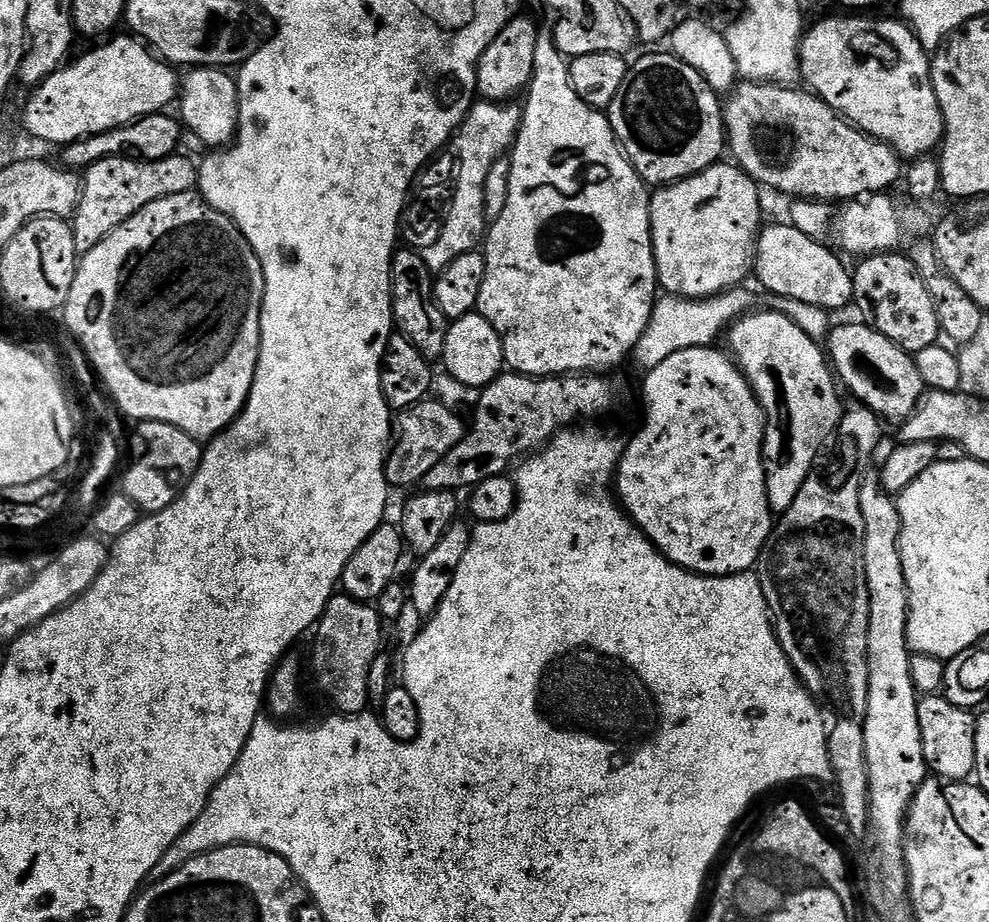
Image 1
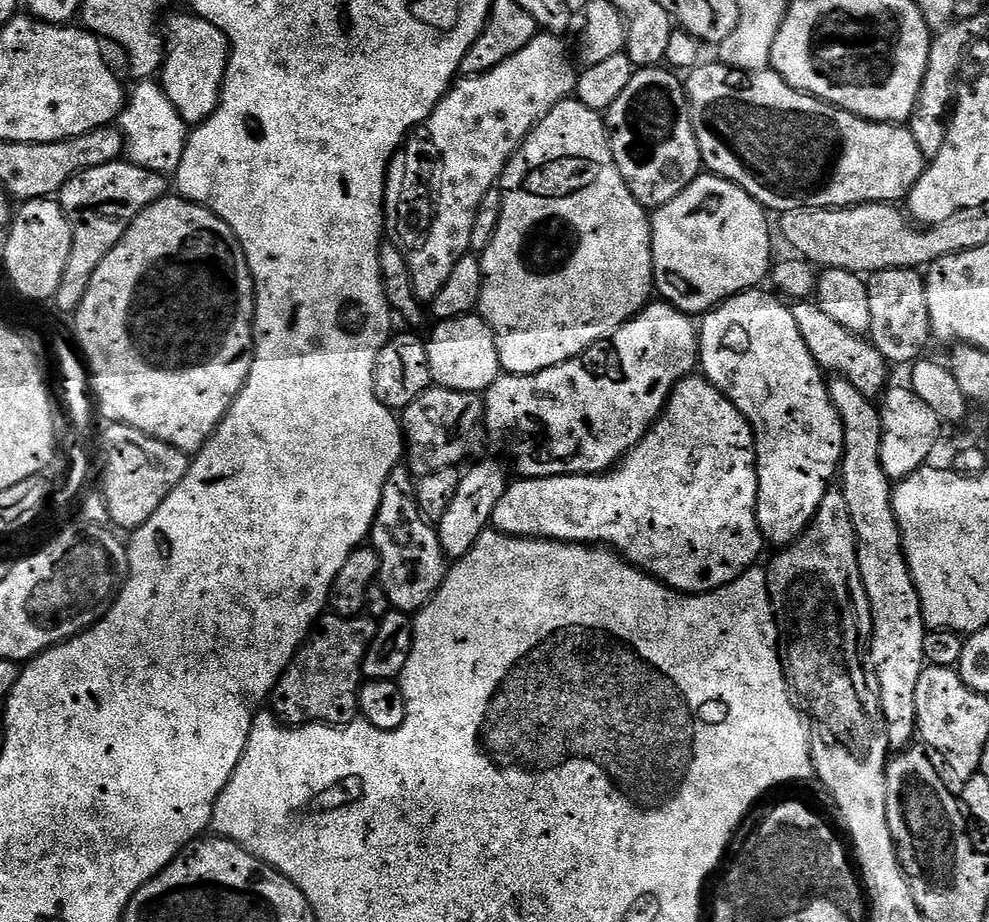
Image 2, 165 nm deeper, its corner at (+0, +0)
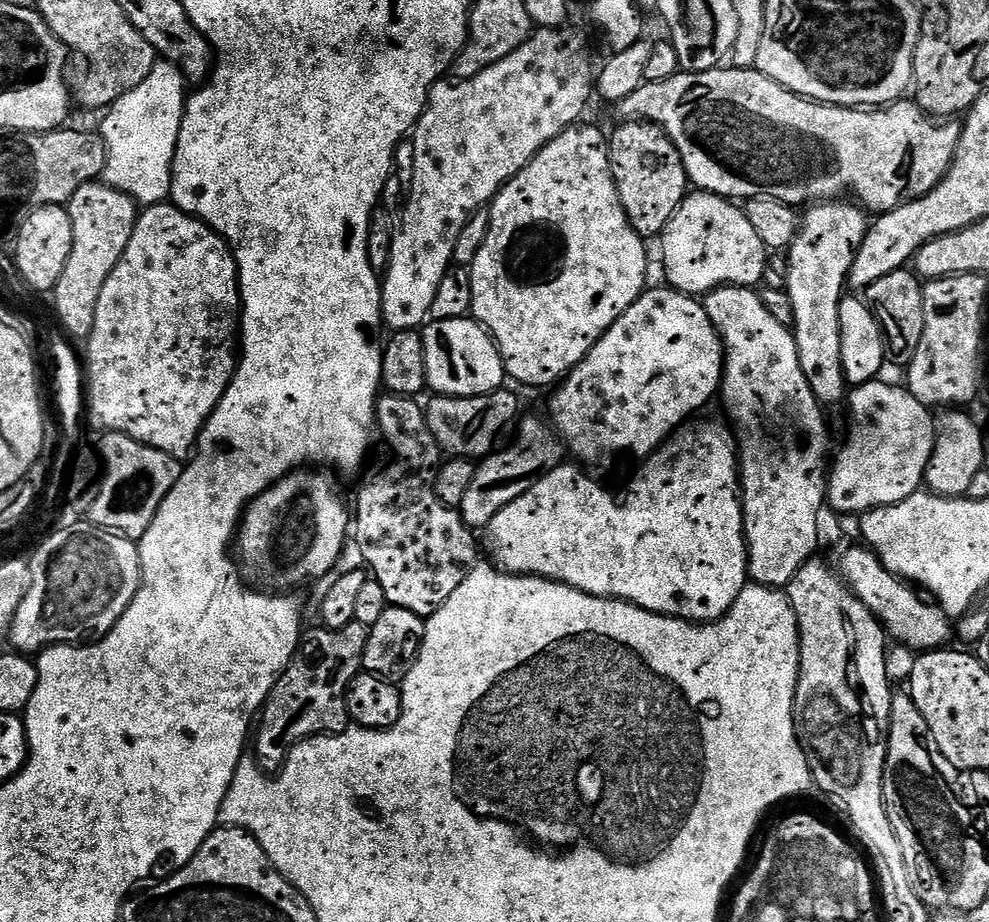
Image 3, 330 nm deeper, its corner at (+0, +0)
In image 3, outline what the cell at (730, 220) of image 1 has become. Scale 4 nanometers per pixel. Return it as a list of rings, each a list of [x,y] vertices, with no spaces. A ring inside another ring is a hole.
[[[693,191],[685,196],[684,201],[678,206],[678,210],[670,218],[670,222],[665,226],[662,233],[662,241],[664,240],[664,276],[669,285],[675,288],[677,292],[684,292],[693,298],[703,297],[705,294],[712,292],[715,288],[725,286],[756,286],[756,283],[764,276],[764,255],[766,249],[762,238],[758,238],[758,230],[754,230],[754,226],[750,226],[750,218],[744,213],[743,207],[739,203],[733,202],[723,196],[715,196],[713,192]]]

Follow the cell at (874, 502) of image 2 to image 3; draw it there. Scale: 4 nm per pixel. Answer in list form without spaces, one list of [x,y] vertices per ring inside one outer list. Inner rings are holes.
[[[820,202],[809,207],[805,216],[803,213],[796,237],[786,252],[786,291],[793,306],[798,362],[802,362],[802,374],[806,374],[806,382],[810,382],[814,394],[824,406],[836,404],[839,400],[841,403],[850,391],[842,366],[840,302],[846,295],[848,271],[870,227],[863,207],[840,203],[844,202]]]

